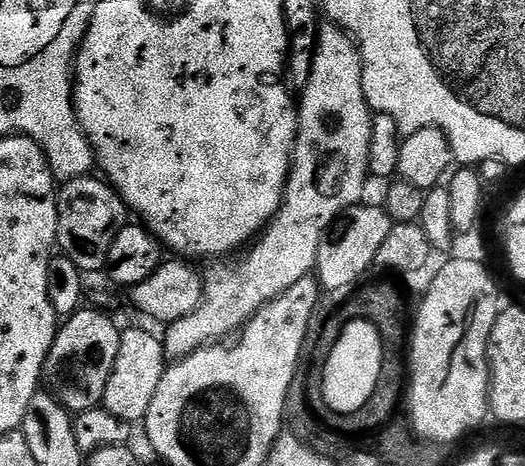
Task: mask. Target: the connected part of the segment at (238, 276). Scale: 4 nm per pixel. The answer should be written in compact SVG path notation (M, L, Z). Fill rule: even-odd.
M323 23L319 26L319 38L317 39L317 47L315 52L311 54L311 74L307 80L307 84L302 86L303 101L298 102L299 111L299 134L295 140L295 155L291 158L291 174L287 177L287 190L283 196L283 205L277 211L277 215L267 224L261 236L246 250L247 258L243 262L229 263L230 261L213 261L207 269L202 272L203 289L202 303L200 303L189 315L185 315L184 319L179 319L176 323L166 326L163 334L163 349L166 351L170 360L176 361L183 357L187 357L195 350L199 350L206 345L216 344L226 340L231 333L240 332L244 325L256 316L267 304L270 304L275 298L279 298L285 291L289 291L289 287L293 287L293 283L297 283L297 279L305 279L312 276L315 264L317 263L317 255L324 237L327 236L327 230L335 224L337 218L343 216L353 205L360 204L364 200L363 192L367 189L367 181L369 182L369 151L371 150L371 119L373 111L367 105L365 99L365 87L363 86L363 56L359 53L359 47L355 43L354 36L347 33L344 29L340 29L334 23Z

